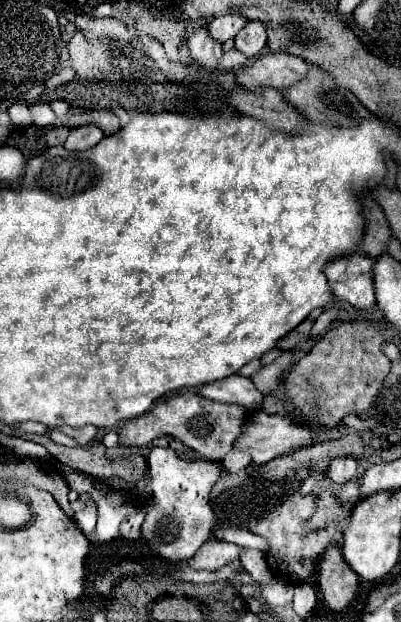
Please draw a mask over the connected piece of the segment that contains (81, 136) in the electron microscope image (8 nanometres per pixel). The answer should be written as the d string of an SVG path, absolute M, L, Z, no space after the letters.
M85 124L85 126L77 126L77 128L71 128L67 140L65 140L65 148L67 150L87 150L87 148L93 148L95 144L99 144L99 140L103 138L105 134L101 132L99 126L95 124Z

